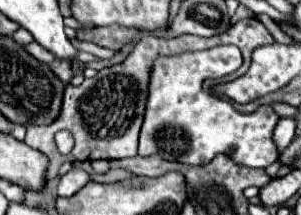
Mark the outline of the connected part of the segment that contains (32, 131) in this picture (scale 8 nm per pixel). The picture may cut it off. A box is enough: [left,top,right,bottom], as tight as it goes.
[24,18,274,180]

